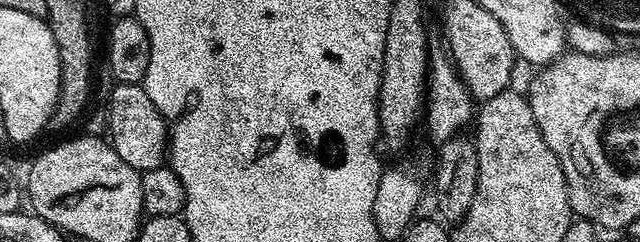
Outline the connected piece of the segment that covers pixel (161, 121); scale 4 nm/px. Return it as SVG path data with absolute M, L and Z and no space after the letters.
M118 83L109 90L108 96L110 96L110 102L106 105L104 125L107 130L110 128L108 143L114 148L116 155L120 155L120 159L124 159L124 163L128 163L128 167L137 169L141 174L147 173L150 169L163 168L168 157L168 126L165 117L160 115L160 111L152 103L152 99L148 99L145 88L141 84Z

